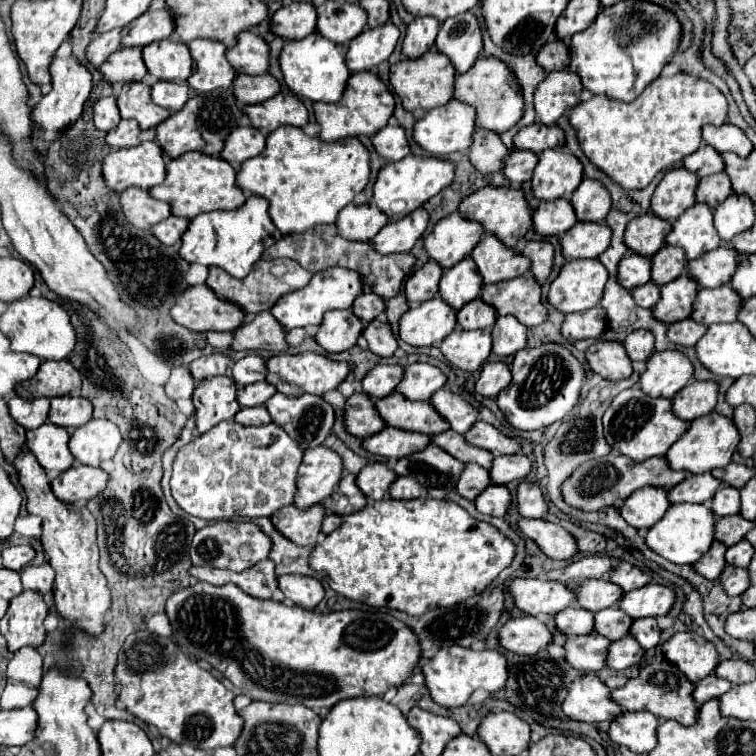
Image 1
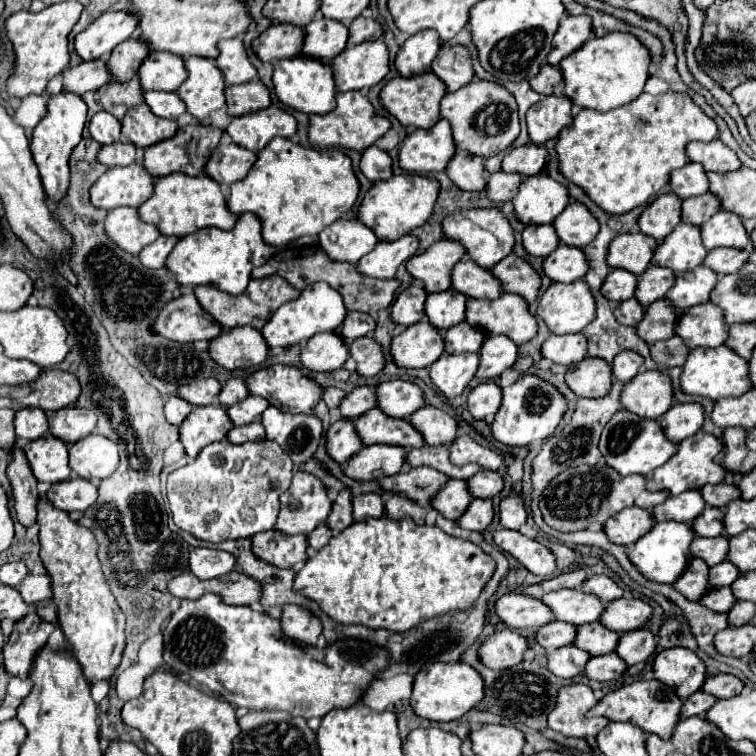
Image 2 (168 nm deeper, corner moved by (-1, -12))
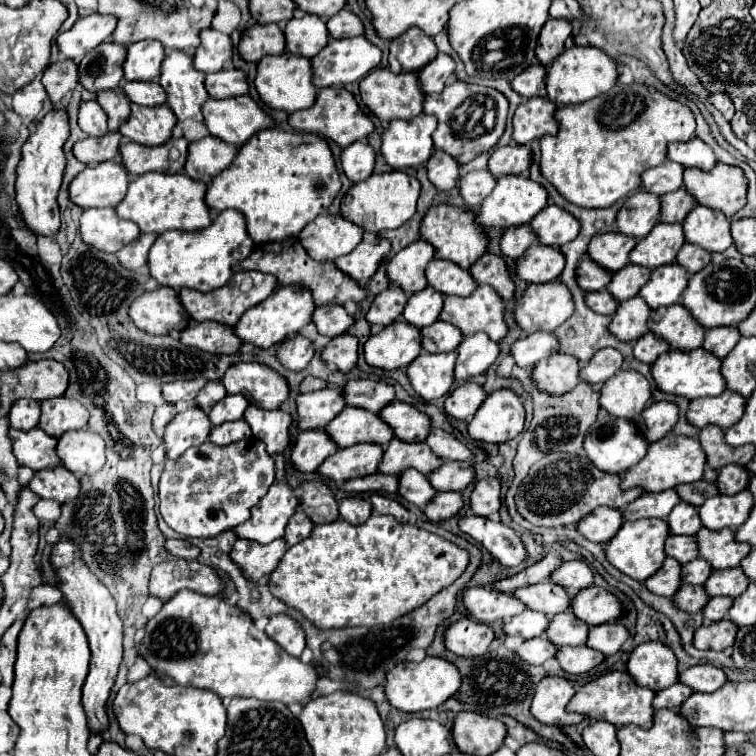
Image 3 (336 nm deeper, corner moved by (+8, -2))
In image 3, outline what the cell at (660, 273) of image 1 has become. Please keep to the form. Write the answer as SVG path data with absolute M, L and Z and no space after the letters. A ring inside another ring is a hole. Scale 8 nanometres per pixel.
M627 264L625 268L621 268L619 272L613 274L607 292L617 300L617 302L625 302L633 296L639 294L641 286L649 280L651 270L637 266L637 264Z

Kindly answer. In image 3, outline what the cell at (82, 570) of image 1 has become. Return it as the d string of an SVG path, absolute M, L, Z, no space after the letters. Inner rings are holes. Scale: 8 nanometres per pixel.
M61 538L53 546L51 554L51 564L59 576L59 590L63 592L63 602L69 604L77 620L81 622L89 648L91 648L91 666L89 666L89 676L83 686L83 708L87 712L87 722L91 736L103 734L109 728L109 718L105 712L111 688L115 684L115 676L121 664L121 618L117 616L115 610L115 600L109 594L109 590L97 580L97 576L85 568L85 562L81 562L81 552L77 550L77 544L71 542L69 538Z

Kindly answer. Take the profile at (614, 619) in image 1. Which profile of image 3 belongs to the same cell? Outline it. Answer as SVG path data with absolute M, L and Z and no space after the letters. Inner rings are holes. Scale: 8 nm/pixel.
M561 612L561 614L555 614L547 626L547 640L553 642L553 640L573 640L573 642L553 642L557 648L559 646L579 646L579 644L585 644L585 638L587 638L587 632L589 632L589 626L585 626L585 622L573 618L573 614L569 612Z

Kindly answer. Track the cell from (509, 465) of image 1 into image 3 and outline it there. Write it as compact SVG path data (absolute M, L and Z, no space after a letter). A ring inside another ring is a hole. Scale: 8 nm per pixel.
M443 462L427 478L437 492L461 492L471 484L473 468L469 462Z

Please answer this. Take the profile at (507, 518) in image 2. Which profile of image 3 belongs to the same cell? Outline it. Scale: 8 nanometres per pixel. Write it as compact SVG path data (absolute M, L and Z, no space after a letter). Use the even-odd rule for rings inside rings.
M495 478L477 480L473 492L469 494L469 508L477 516L489 516L501 506L501 484Z

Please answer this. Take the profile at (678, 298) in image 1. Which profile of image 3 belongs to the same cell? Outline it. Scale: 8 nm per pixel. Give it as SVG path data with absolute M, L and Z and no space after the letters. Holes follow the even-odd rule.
M641 296L625 300L617 306L609 322L609 332L621 342L635 342L645 332L649 332L645 326L649 314L651 314L651 308L645 306L645 300Z

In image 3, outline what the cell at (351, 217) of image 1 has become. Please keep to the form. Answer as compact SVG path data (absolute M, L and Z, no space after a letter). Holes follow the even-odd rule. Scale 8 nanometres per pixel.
M323 212L305 226L299 240L313 260L323 262L349 254L363 240L363 230L341 216Z

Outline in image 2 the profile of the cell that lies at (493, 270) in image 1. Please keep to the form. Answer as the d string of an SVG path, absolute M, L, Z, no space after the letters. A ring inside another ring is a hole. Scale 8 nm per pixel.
M460 260L452 270L452 288L470 296L470 298L488 298L494 300L504 294L500 280L492 270L480 268L474 260Z

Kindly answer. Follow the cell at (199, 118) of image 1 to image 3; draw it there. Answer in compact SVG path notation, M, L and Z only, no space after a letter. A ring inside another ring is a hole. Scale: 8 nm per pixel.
M171 138L165 146L137 146L135 142L125 142L119 146L121 152L121 164L129 174L141 176L147 172L165 172L165 168L171 166L171 172L181 172L185 164L185 152L189 142L185 138ZM171 150L177 150L175 158L171 158Z

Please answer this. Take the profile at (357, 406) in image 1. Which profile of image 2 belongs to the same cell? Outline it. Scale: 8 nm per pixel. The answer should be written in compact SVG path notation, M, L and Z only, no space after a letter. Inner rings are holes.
M340 418L336 420L330 428L328 428L328 434L326 434L326 448L328 448L328 454L344 464L350 460L350 456L354 456L356 452L362 450L362 440L358 440L358 432L354 430L354 422L348 420L348 418Z

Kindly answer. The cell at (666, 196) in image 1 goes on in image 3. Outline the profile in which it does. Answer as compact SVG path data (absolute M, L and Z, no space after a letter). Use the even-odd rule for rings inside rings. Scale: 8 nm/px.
M645 190L635 192L617 212L617 232L633 236L637 240L645 238L651 228L659 222L659 196Z

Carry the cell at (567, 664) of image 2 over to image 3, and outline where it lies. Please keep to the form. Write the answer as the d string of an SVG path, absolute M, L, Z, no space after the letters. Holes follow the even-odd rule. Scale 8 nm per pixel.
M531 638L525 640L519 648L517 648L517 656L527 662L527 664L543 664L547 658L553 658L557 654L557 646L549 644L549 640L545 638Z

